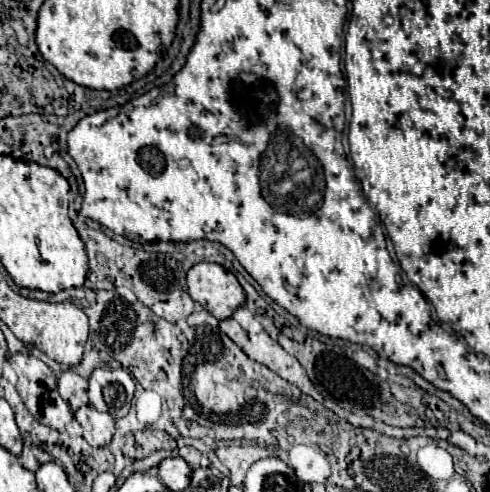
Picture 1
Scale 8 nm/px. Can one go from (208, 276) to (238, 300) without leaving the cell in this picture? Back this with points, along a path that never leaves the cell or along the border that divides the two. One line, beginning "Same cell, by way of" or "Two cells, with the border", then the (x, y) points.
Same cell, by way of (229, 292)

